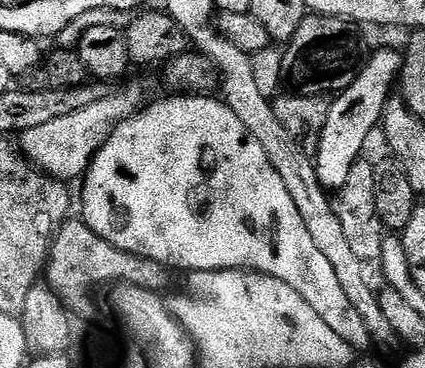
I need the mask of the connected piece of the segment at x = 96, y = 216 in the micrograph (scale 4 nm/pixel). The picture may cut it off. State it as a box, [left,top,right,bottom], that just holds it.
[82,96,373,351]

